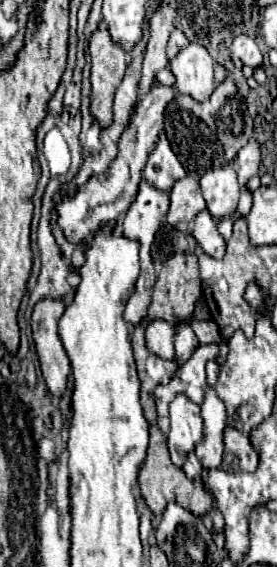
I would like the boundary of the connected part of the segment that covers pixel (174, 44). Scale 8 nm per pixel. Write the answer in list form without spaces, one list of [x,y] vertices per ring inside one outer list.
[[[175,29],[173,33],[171,33],[171,37],[169,37],[169,45],[167,45],[167,57],[169,59],[173,59],[179,51],[181,51],[181,47],[185,47],[189,41],[187,41],[187,37],[179,31],[179,29]]]

